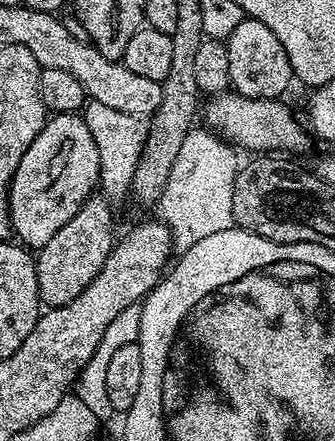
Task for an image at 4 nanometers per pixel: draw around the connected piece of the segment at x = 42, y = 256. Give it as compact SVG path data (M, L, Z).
M88 197L81 211L77 211L77 215L73 215L73 219L69 219L69 223L65 223L65 227L61 227L61 231L57 231L53 239L49 239L49 243L37 250L37 289L40 302L44 306L54 307L73 303L73 299L77 299L77 295L81 295L81 291L85 291L85 287L93 283L101 267L105 267L105 259L109 259L111 249L117 240L115 217L111 214L110 208L112 209L112 206L106 197Z

